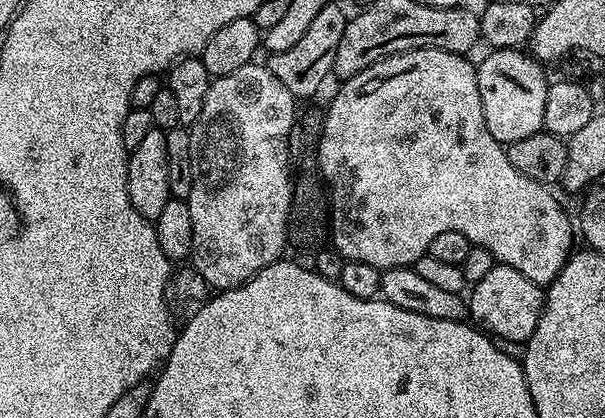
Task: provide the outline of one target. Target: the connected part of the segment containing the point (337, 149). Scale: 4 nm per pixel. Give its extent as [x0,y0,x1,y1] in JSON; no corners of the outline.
[315,48,575,288]

